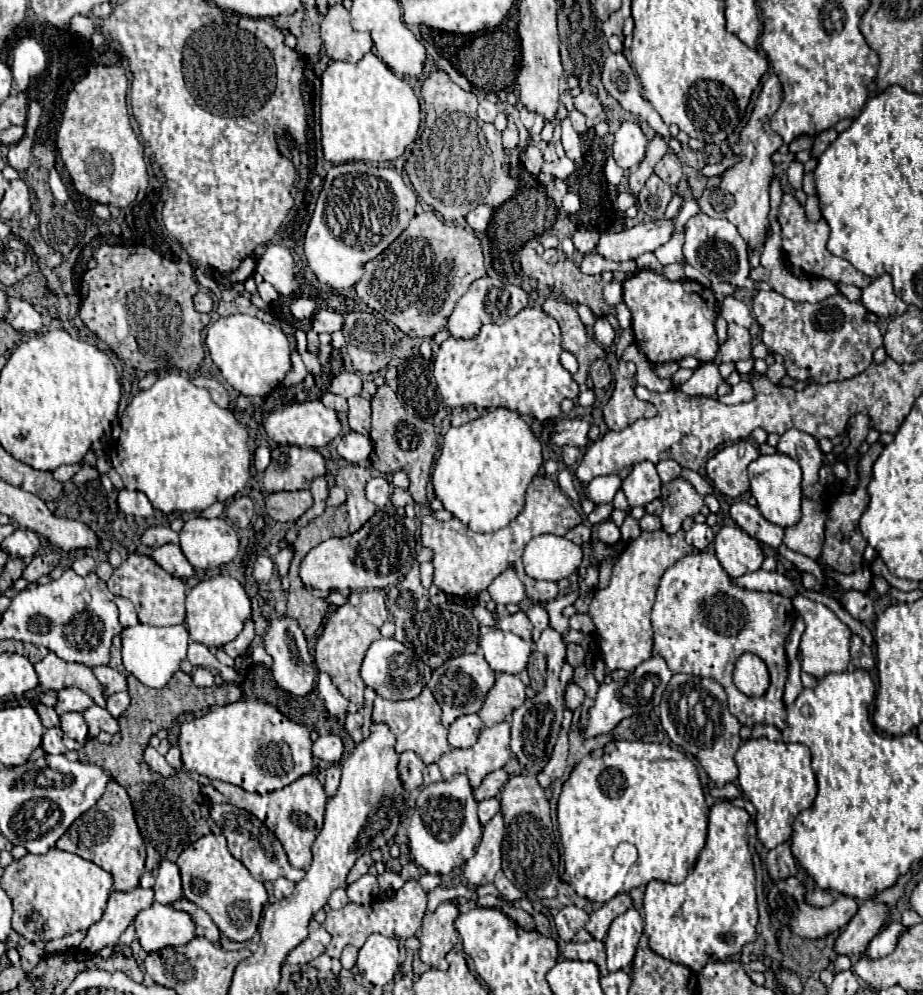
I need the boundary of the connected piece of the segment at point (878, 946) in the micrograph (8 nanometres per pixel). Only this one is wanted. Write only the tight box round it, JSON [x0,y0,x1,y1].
[866,922,904,960]

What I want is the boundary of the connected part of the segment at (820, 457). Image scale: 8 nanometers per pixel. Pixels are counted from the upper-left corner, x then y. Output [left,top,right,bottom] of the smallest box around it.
[776,428,826,502]

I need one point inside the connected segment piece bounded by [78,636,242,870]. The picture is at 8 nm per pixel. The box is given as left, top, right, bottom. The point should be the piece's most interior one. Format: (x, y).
(168, 810)

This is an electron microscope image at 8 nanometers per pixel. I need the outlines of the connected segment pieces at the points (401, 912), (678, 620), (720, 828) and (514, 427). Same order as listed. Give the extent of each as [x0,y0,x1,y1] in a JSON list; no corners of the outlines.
[[324,880,426,958],[652,552,796,730],[644,800,758,972],[432,408,542,532]]

